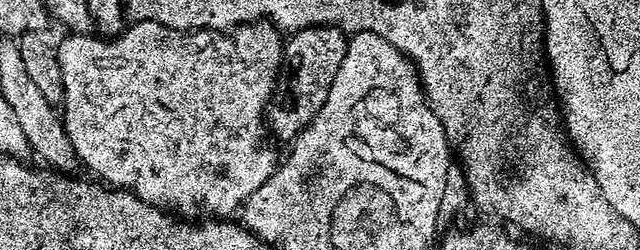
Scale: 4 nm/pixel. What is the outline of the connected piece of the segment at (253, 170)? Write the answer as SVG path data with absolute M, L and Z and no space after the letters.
M133 21L124 33L111 40L97 40L87 38L84 34L69 33L54 50L57 67L61 70L62 88L64 96L62 101L62 123L66 136L74 148L81 167L89 170L89 175L95 176L99 181L118 190L128 190L138 196L146 204L157 206L165 212L181 210L188 214L192 209L200 216L215 216L224 220L235 215L243 207L244 202L255 190L262 188L266 180L275 172L278 165L278 154L268 146L263 146L264 134L266 138L266 118L268 101L276 88L280 63L284 61L284 42L281 33L271 25L260 22L250 22L237 26L231 32L223 30L165 30L156 22Z

